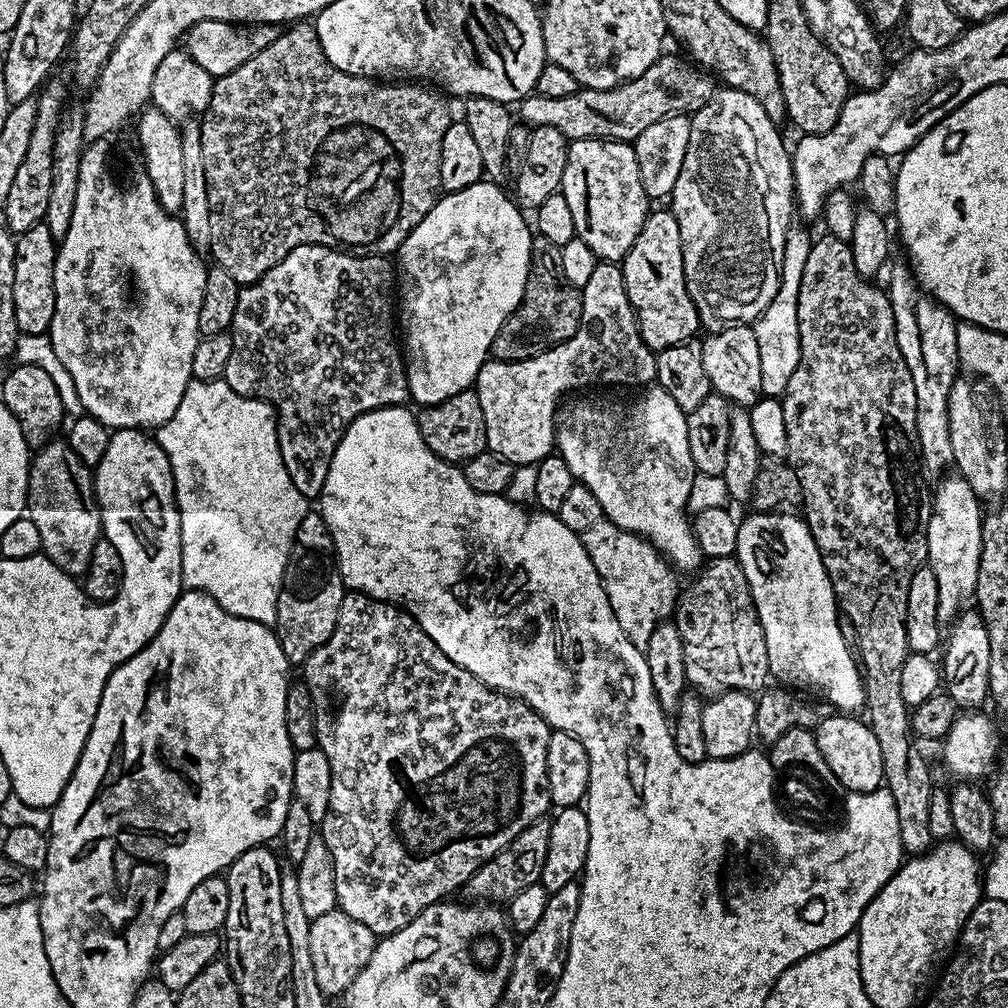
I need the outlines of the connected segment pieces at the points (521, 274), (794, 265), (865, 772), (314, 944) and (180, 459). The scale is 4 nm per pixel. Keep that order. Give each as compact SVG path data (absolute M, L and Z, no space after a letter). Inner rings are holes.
M481 182L466 186L457 192L441 195L440 199L437 200L430 210L430 214L426 214L426 218L422 218L422 222L418 222L418 226L414 226L414 230L410 230L410 234L402 242L398 253L398 259L400 259L400 264L398 260L398 324L402 329L402 344L406 349L408 394L413 401L417 400L417 405L437 404L454 394L469 391L475 385L476 375L480 373L480 368L484 365L484 361L489 359L492 343L498 334L498 330L504 325L509 314L520 305L520 299L524 293L526 278L528 277L528 267L532 261L532 238L534 232L530 227L529 221L528 224L524 221L525 213L521 211L515 199L509 193L507 196L503 192L504 190L501 185Z
M789 227L786 234L784 265L780 271L778 294L774 294L774 302L766 306L766 310L754 324L758 338L758 358L762 361L762 393L768 398L783 397L786 386L790 382L790 374L794 374L800 357L798 286L802 278L802 270L806 266L806 258L812 249L813 237L808 236L806 229L796 227Z
M852 714L835 715L825 715L816 725L815 746L822 750L822 758L826 758L826 766L830 766L839 787L848 792L873 792L884 784L882 746L878 746L878 738L863 719L856 720L860 718Z
M339 907L330 910L330 914L322 914L322 918L314 918L309 926L310 955L314 962L318 986L328 998L339 997L362 974L366 962L370 962L370 954L376 949L377 936L370 926L362 926L362 922L354 922L350 914L340 911Z
M223 378L219 380L197 380L186 386L186 394L182 394L182 402L178 402L178 410L174 410L174 418L155 429L157 442L166 450L166 458L170 458L172 477L176 487L176 505L180 511L180 533L182 534L182 584L185 589L194 592L205 592L218 602L218 606L225 608L230 614L253 620L268 627L276 623L278 610L278 594L284 581L284 571L288 565L288 558L292 554L296 543L298 522L310 511L309 501L290 482L290 474L282 462L282 454L278 446L276 433L276 410L265 400L255 400L249 396L238 394Z

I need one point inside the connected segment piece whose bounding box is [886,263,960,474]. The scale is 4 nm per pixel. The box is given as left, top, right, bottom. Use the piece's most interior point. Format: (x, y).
(925, 331)

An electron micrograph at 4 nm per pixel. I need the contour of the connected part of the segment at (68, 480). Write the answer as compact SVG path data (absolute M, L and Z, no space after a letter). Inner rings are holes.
M53 438L31 457L28 465L28 507L26 514L38 526L42 538L42 552L55 562L62 571L73 578L85 575L88 559L94 546L102 539L102 504L94 483L94 472L89 465L74 454L67 439Z

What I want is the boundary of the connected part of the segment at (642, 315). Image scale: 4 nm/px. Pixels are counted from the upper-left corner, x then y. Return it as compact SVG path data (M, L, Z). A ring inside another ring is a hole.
M671 210L649 211L648 218L645 220L634 246L630 246L630 250L624 256L622 267L626 294L630 298L632 309L636 312L636 321L640 323L640 333L648 348L657 353L663 348L669 348L682 343L684 340L693 339L697 335L696 331L701 331L700 316L696 313L696 307L684 281L682 234L678 230L678 222Z

